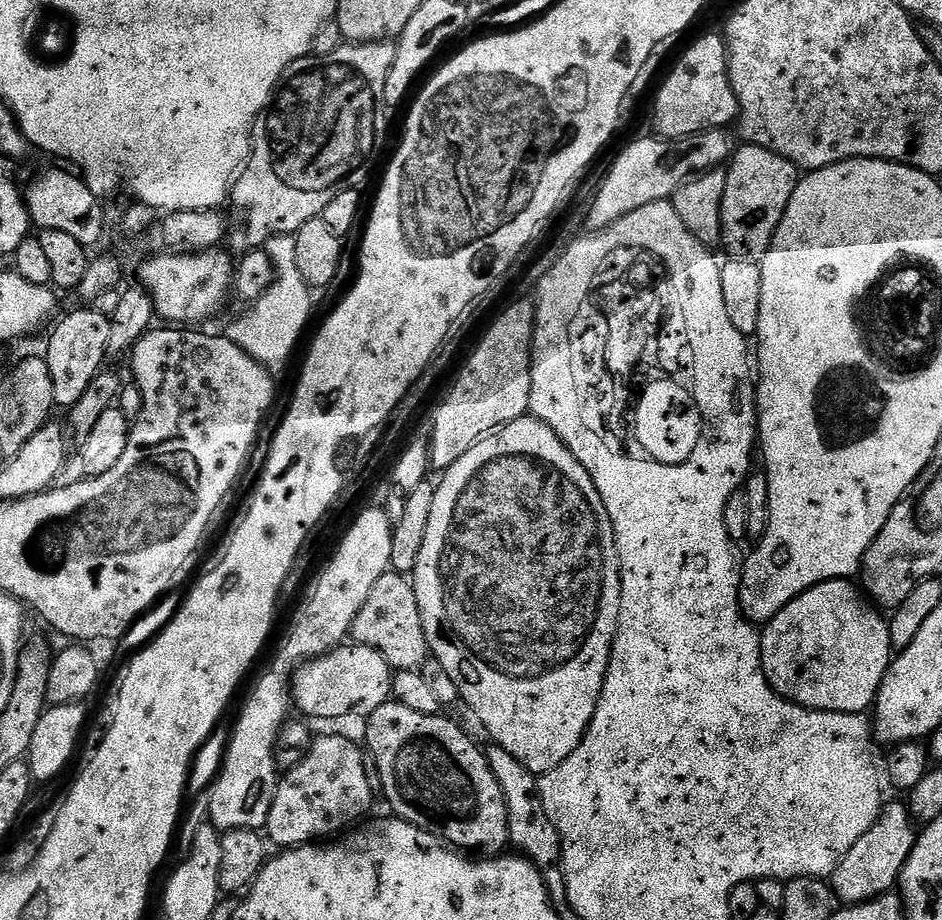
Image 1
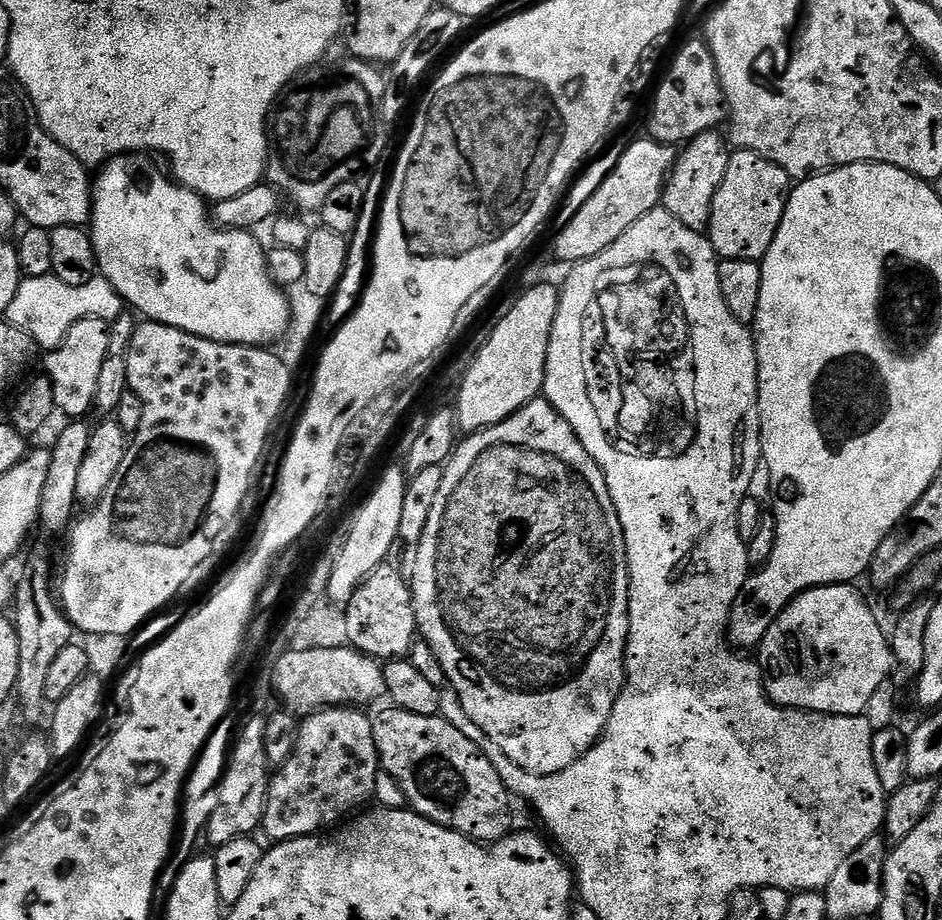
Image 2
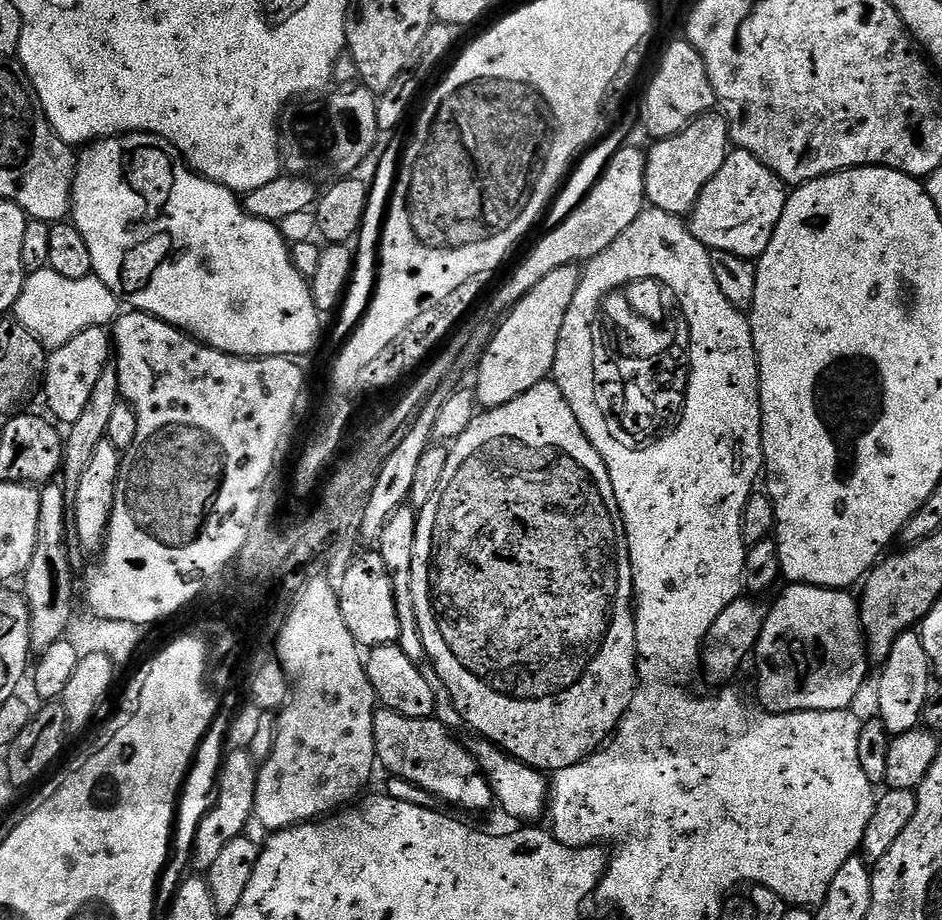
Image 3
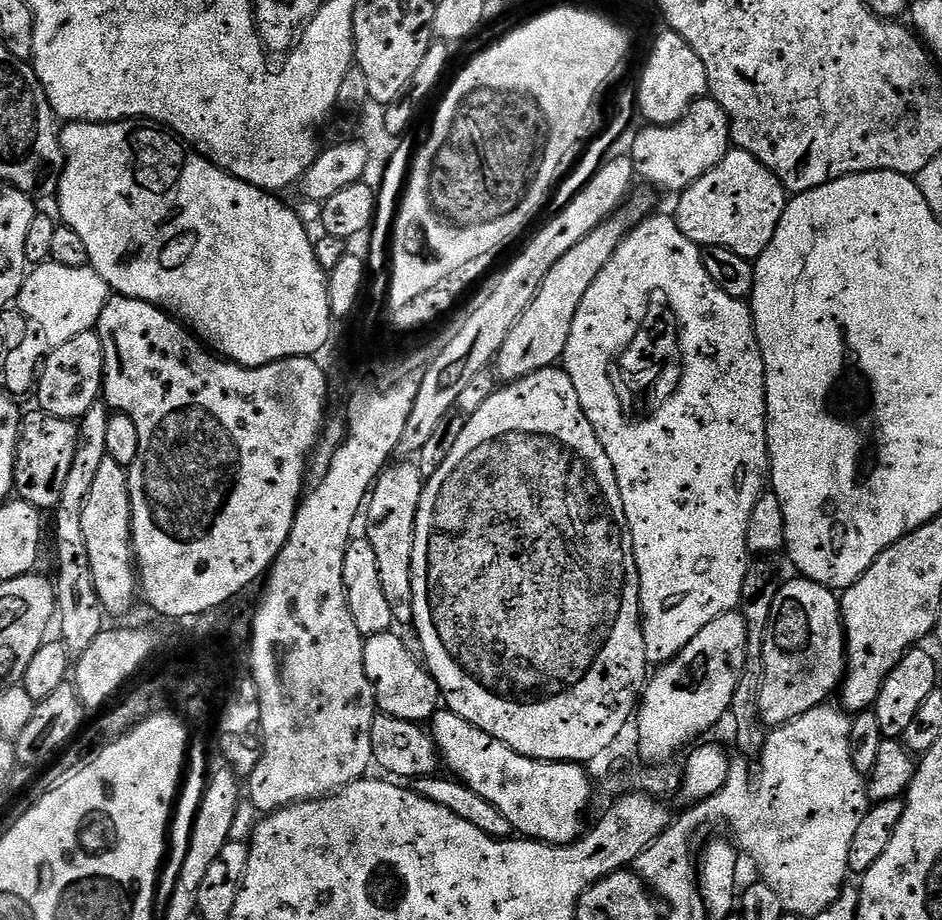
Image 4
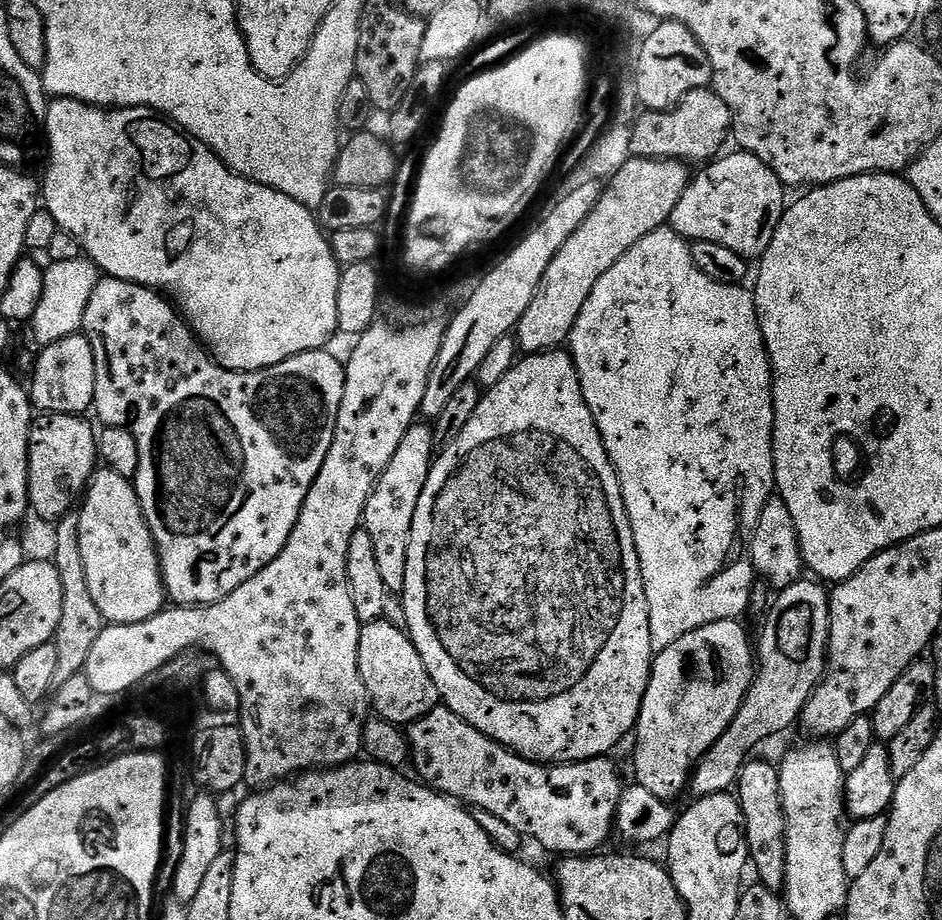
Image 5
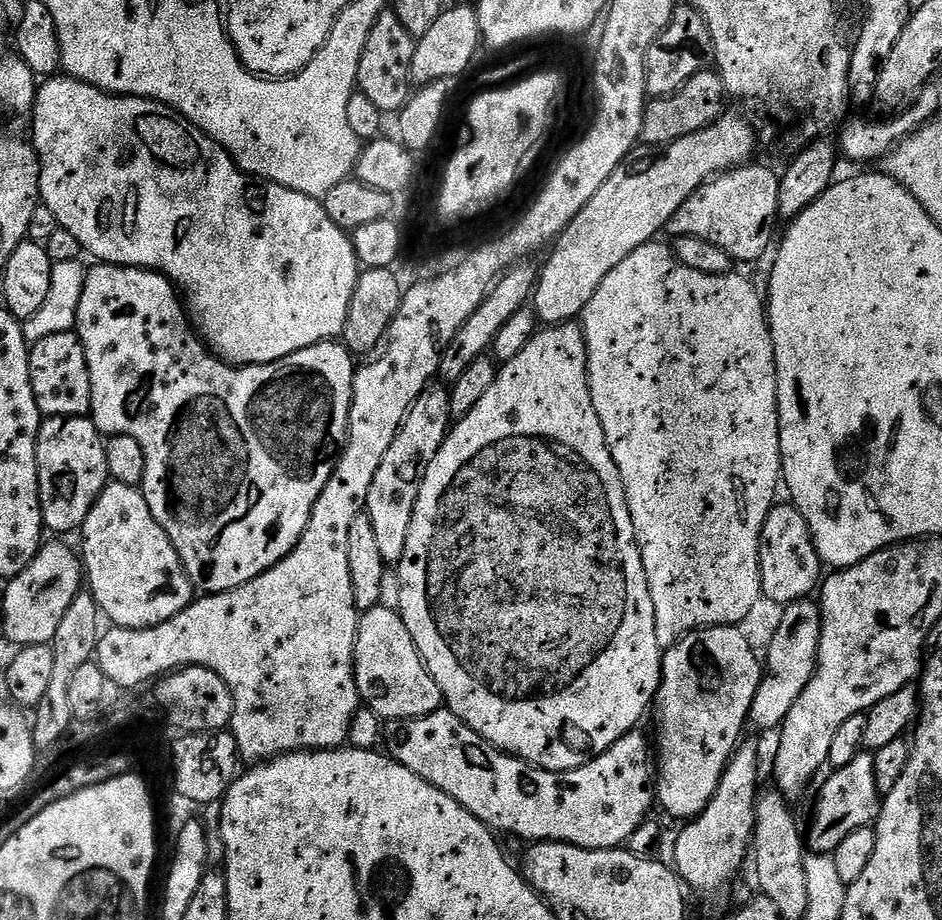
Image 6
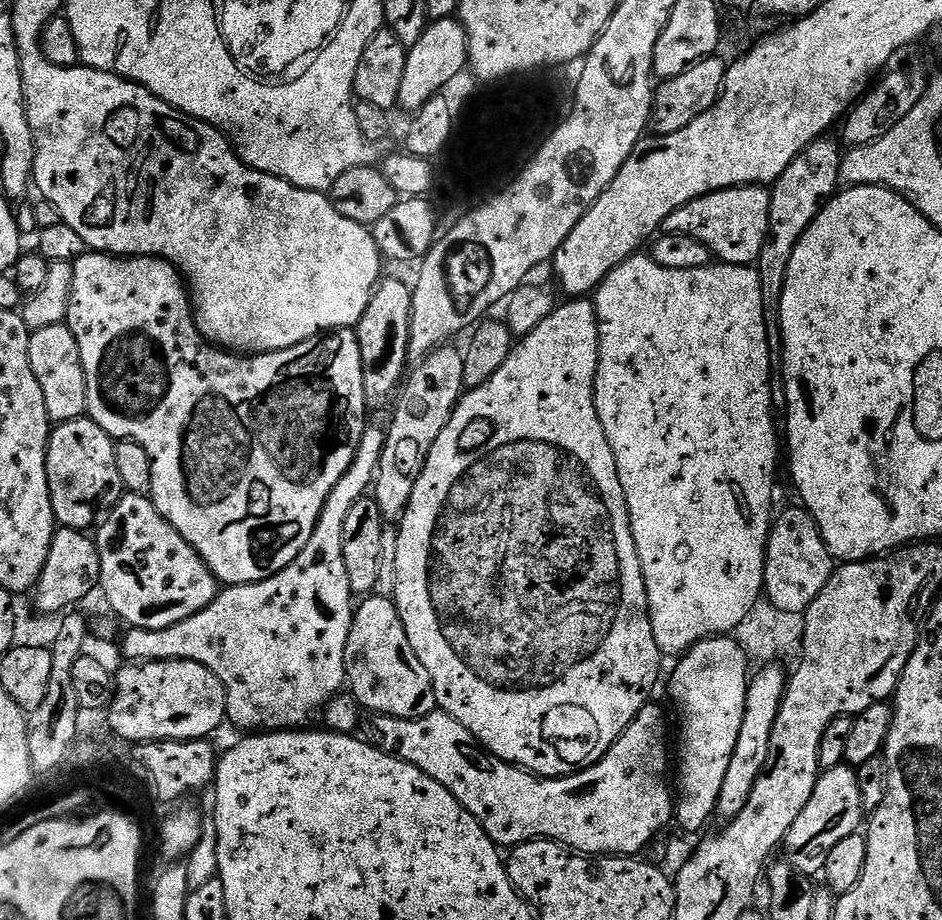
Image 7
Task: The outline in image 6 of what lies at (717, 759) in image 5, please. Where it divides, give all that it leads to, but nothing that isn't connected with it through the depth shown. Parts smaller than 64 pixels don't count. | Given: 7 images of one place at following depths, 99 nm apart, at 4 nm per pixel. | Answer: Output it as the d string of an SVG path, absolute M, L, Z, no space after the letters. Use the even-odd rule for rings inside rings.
M811 599L799 600L787 605L780 616L780 625L768 644L768 660L763 665L764 677L760 680L758 694L754 694L751 723L757 724L762 731L779 729L790 706L798 702L798 694L806 690L816 669L816 655L820 641L820 605Z

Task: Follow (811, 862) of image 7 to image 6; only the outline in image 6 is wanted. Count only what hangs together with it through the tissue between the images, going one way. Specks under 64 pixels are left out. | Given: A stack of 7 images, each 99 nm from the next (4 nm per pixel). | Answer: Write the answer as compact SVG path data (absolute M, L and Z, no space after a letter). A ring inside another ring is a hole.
M861 750L854 762L835 769L831 775L820 788L820 797L812 812L812 825L806 828L806 848L812 854L835 852L846 834L875 825L880 814L882 797L874 782L874 755L871 751Z

